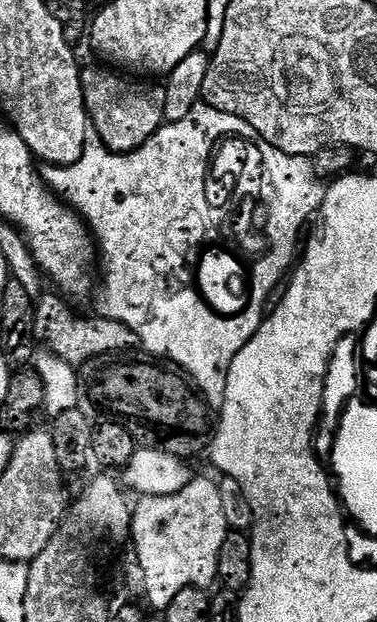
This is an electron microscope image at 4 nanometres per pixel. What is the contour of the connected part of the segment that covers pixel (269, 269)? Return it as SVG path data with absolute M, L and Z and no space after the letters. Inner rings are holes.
M198 104L195 108L191 108L191 112L187 112L187 116L183 116L183 120L178 122L170 122L160 126L158 130L147 140L147 144L143 144L138 150L131 151L130 154L116 154L114 150L109 150L100 141L93 140L88 143L83 152L83 156L75 164L70 166L51 166L48 164L40 167L39 173L45 185L53 191L54 194L60 196L68 205L72 206L78 214L85 220L85 225L89 228L89 233L93 235L96 245L99 247L99 266L105 269L105 283L101 286L101 310L100 317L110 318L111 320L119 320L119 324L127 324L127 328L131 328L131 332L135 332L141 341L140 349L145 354L157 354L161 358L169 358L175 364L179 364L189 375L195 380L197 389L201 391L206 402L214 408L219 408L225 402L227 396L227 376L231 364L235 360L235 356L239 356L239 352L249 343L255 336L255 332L260 328L263 319L267 314L267 306L265 310L265 301L269 298L269 293L277 286L277 281L284 276L290 267L294 265L295 260L275 260L275 258L265 258L265 244L263 240L255 240L255 250L253 248L245 248L245 244L235 244L231 240L227 240L225 235L225 219L215 217L215 208L211 197L210 178L207 172L207 160L211 160L211 148L223 144L223 142L231 142L231 134L239 132L239 154L235 154L235 158L263 158L267 160L267 170L269 170L269 178L271 184L277 184L279 190L279 204L289 206L289 208L301 208L301 216L305 212L311 212L314 215L320 211L321 203L325 201L326 183L319 177L313 168L313 163L304 154L288 154L287 152L279 152L279 148L275 148L271 144L267 144L267 140L263 140L263 136L259 136L259 132L251 124L247 124L239 116L231 116L227 112L219 112L215 108L204 104ZM229 132L229 138L223 138L221 134Z

